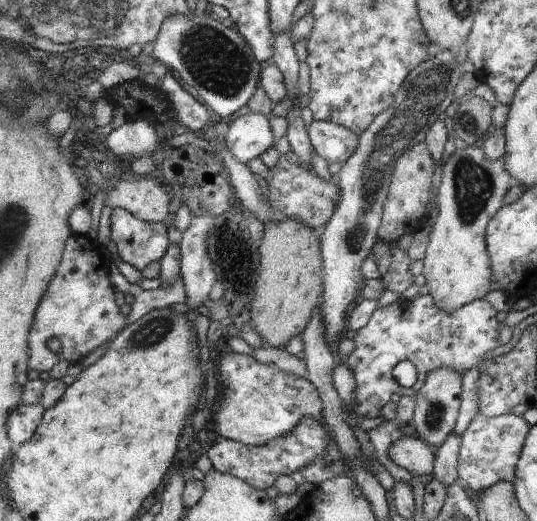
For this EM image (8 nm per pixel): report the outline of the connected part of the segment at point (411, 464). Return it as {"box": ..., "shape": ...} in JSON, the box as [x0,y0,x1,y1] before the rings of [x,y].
{"box":[387,436,436,475],"shape":[[[395,436],[387,453],[393,463],[412,475],[428,475],[435,471],[436,454],[420,437]]]}

